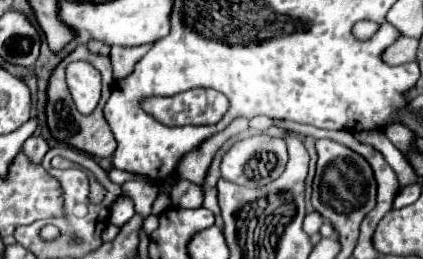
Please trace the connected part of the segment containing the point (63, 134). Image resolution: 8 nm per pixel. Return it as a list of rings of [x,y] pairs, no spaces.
[[[78,45],[70,55],[66,55],[52,71],[50,79],[48,79],[48,89],[46,89],[46,125],[52,133],[52,137],[58,141],[58,143],[64,143],[64,145],[70,145],[78,151],[84,151],[88,155],[96,155],[96,157],[110,157],[116,149],[116,139],[102,115],[102,109],[104,109],[104,103],[108,101],[110,97],[110,91],[112,87],[108,87],[108,83],[102,83],[102,99],[98,103],[98,107],[90,113],[90,115],[82,115],[80,111],[76,111],[76,105],[70,97],[70,91],[68,91],[68,85],[64,81],[64,69],[68,63],[72,61],[88,61],[88,57],[94,57],[94,53],[90,53],[84,45]]]

